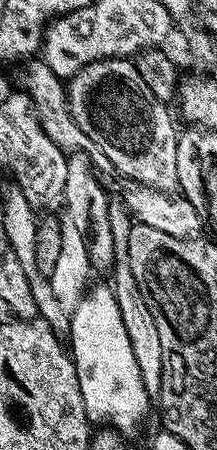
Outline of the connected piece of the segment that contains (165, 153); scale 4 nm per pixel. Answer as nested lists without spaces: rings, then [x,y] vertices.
[[[105,57],[103,60],[89,62],[68,80],[66,98],[70,104],[70,113],[80,126],[83,137],[94,143],[93,147],[112,162],[115,173],[119,177],[135,180],[155,188],[161,192],[171,194],[179,191],[178,175],[176,174],[176,150],[180,128],[174,125],[170,117],[170,108],[148,90],[144,78],[140,78],[140,70],[136,70],[134,60],[130,58]]]

